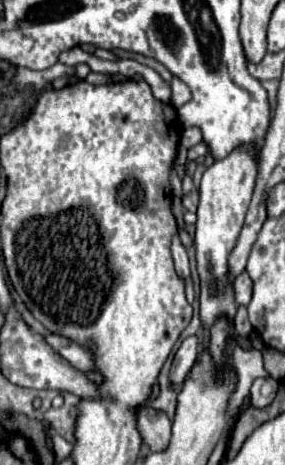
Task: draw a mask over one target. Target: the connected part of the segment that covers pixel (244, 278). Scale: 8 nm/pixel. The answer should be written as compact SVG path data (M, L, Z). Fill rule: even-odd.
M242 272L234 282L234 300L236 300L236 304L246 306L250 302L250 298L252 298L252 280L246 272Z

